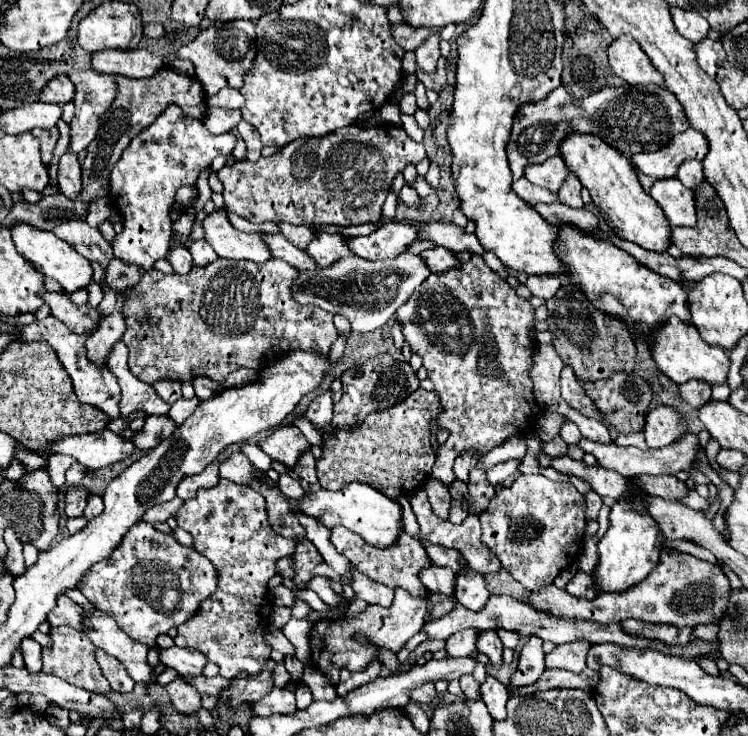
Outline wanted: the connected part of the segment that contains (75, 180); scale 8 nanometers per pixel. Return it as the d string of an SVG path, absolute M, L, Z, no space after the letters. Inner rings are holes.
M69 151L59 161L59 189L67 199L77 199L81 195L81 165Z

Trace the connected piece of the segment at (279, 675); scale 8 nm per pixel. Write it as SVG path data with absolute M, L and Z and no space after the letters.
M277 663L277 665L275 665L275 687L287 687L289 681L291 681L289 671L285 669L283 663Z

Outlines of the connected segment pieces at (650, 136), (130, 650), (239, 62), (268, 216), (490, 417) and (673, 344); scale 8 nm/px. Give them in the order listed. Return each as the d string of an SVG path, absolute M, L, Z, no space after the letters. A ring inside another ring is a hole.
M561 85L547 95L541 103L527 103L517 111L513 121L511 141L507 145L507 159L517 181L525 167L543 163L545 159L559 153L559 143L567 139L569 133L589 133L605 139L611 147L631 157L635 153L659 151L669 143L675 133L689 129L689 121L683 113L681 103L675 95L659 85L605 85L581 101L573 101L567 89Z
M85 611L85 633L97 649L115 657L133 681L143 685L153 683L153 667L147 663L149 647L129 639L113 617L103 611Z
M233 21L233 23L215 23L207 29L203 29L195 41L179 47L175 53L169 53L163 57L165 63L171 63L173 59L191 59L195 65L195 77L205 87L207 97L219 93L225 85L239 89L243 83L243 75L251 71L253 57L257 57L257 35L255 25L251 21Z
M383 123L383 129L379 125L373 127L349 125L325 137L295 139L289 145L281 147L271 157L261 157L257 163L235 161L233 165L225 165L221 171L217 171L217 177L225 187L223 197L225 197L227 213L235 213L255 225L265 221L275 221L275 223L303 225L313 231L319 231L325 225L349 227L349 225L377 221L393 179L407 165L417 165L425 157L427 153L423 143L415 143L405 133L403 127L395 127L387 123Z
M473 255L467 263L453 271L433 273L413 295L395 311L395 321L401 325L405 343L411 351L423 359L423 367L435 391L441 399L441 413L437 415L437 425L449 431L449 439L437 451L437 461L431 471L431 477L447 481L451 485L456 479L453 472L454 459L467 449L475 449L481 455L489 453L493 447L499 447L509 437L529 431L535 417L543 411L533 393L531 367L533 367L533 349L535 339L531 327L535 323L535 309L529 301L519 299L515 289L503 281L495 271L487 267L481 255Z
M671 317L663 325L663 329L655 333L655 347L651 349L651 355L657 363L657 369L661 373L665 373L671 381L675 381L677 385L681 385L689 379L699 379L709 385L727 383L727 375L729 375L729 367L731 367L731 359L729 359L727 351L723 347L713 347L713 345L705 343L701 339L697 327L693 327L691 323L683 323L677 317Z

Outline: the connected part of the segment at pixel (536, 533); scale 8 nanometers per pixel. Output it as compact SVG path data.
M533 473L533 475L519 475L519 477L511 483L511 487L503 487L501 491L495 493L495 497L493 497L491 503L489 503L489 507L479 515L479 521L481 521L481 529L483 529L481 541L497 555L497 559L499 559L501 565L503 565L503 569L509 571L509 573L513 575L513 579L519 581L525 589L537 591L537 589L543 587L543 585L551 585L553 579L559 575L559 571L565 569L567 565L571 565L571 563L575 561L575 555L577 555L579 545L581 545L583 535L585 535L585 523L587 523L587 521L585 521L585 497L573 487L571 481L551 481L551 479L547 479L545 475L539 475L539 473Z

